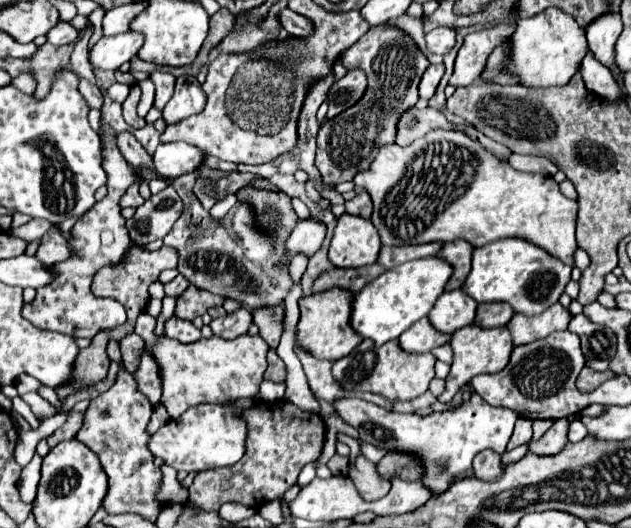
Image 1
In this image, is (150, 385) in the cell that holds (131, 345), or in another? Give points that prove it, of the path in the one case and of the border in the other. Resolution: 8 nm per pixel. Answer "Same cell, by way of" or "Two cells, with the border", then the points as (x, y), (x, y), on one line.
Two cells, with the border (132, 373), (134, 372), (134, 370), (136, 370), (136, 368), (138, 368), (142, 354), (145, 351)

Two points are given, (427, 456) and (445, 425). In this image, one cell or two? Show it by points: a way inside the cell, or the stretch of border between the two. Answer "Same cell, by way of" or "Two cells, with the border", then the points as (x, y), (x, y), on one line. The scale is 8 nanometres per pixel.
Same cell, by way of (439, 440)

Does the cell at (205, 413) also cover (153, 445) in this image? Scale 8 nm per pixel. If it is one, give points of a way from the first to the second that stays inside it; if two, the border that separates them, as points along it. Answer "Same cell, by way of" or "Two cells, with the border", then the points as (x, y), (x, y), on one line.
Same cell, by way of (185, 445)

